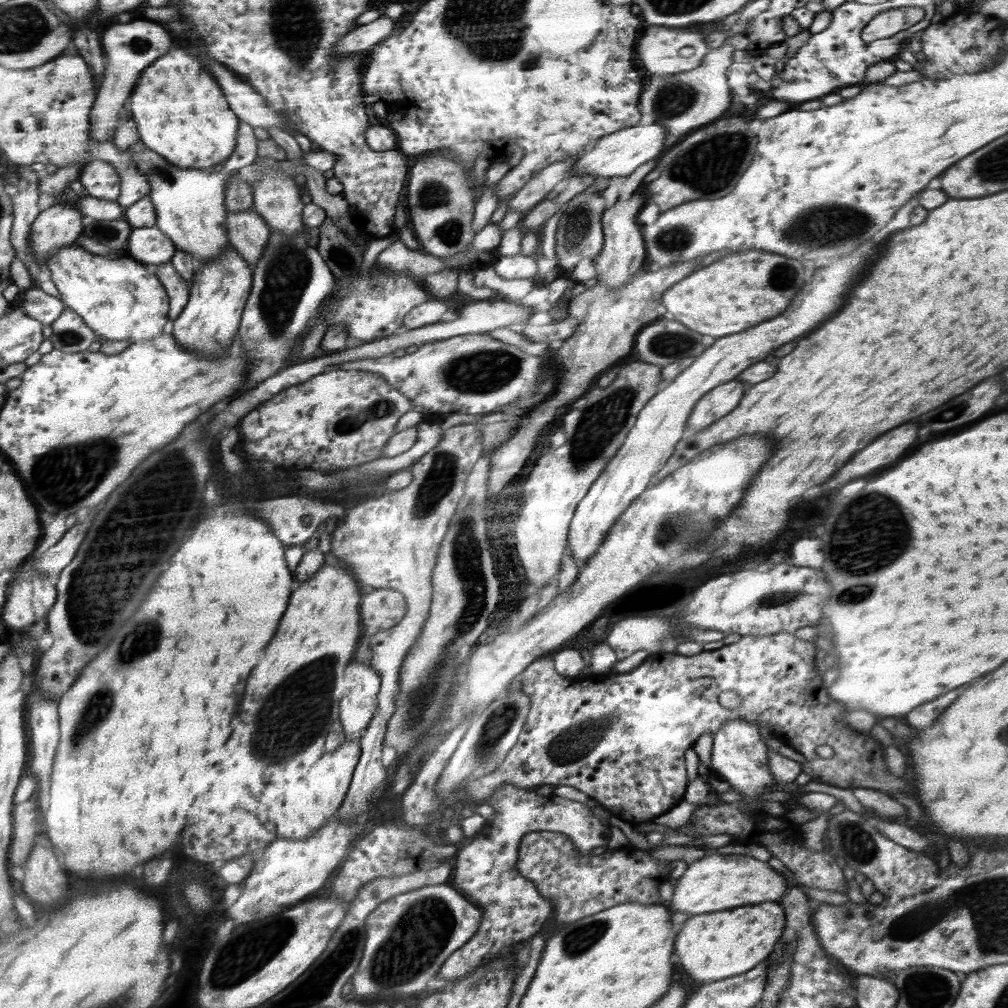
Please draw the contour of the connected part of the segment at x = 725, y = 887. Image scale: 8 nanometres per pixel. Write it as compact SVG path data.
M706 854L705 856L706 858L690 864L686 868L684 876L678 880L676 892L672 896L672 910L688 912L688 914L718 912L718 910L726 910L726 908L742 907L742 904L760 904L766 900L776 902L788 893L786 880L767 862L750 858L748 855Z

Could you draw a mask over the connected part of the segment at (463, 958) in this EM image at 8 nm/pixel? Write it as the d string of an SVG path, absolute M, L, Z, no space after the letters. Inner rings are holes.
M503 784L488 799L488 804L495 810L494 820L486 821L480 833L471 837L472 843L457 852L456 870L451 879L455 890L476 900L482 910L482 922L474 936L442 964L440 976L446 984L468 976L498 956L502 949L530 940L540 932L544 920L553 911L554 904L538 893L534 882L517 871L518 849L524 836L534 831L558 831L574 843L581 855L589 854L597 846L607 845L610 840L609 826L596 818L590 807L578 801L554 794L538 795L536 788L518 788L513 784Z

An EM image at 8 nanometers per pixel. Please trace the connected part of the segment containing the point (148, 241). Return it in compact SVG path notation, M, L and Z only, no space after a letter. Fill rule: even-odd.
M156 225L134 227L129 234L125 254L146 266L168 263L177 254L177 247Z

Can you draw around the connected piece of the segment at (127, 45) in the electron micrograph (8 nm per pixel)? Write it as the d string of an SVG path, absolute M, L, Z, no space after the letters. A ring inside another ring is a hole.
M148 18L128 24L116 24L106 32L101 32L100 36L107 61L106 70L100 80L100 93L92 108L92 136L97 143L112 140L121 121L120 112L134 91L134 84L140 79L142 70L156 62L160 56L164 56L172 46L168 32L162 26L148 22Z

